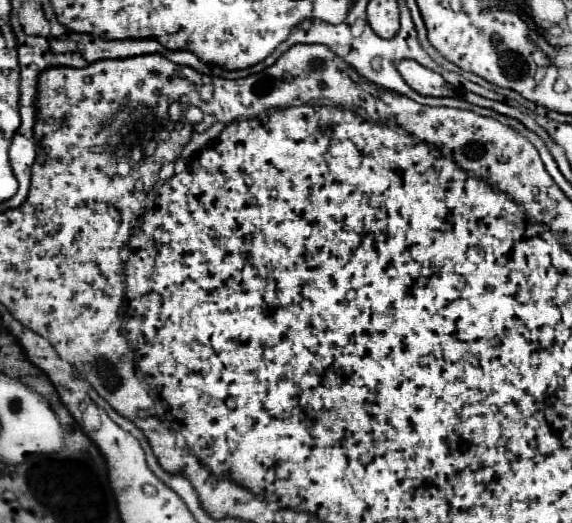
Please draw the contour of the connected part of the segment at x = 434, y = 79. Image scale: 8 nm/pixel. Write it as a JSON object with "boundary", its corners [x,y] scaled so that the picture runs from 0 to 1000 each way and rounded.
{"boundary":[[[698,115],[694,134],[705,153],[740,184],[792,184],[792,164],[778,157],[771,141],[736,126],[726,115]]]}

